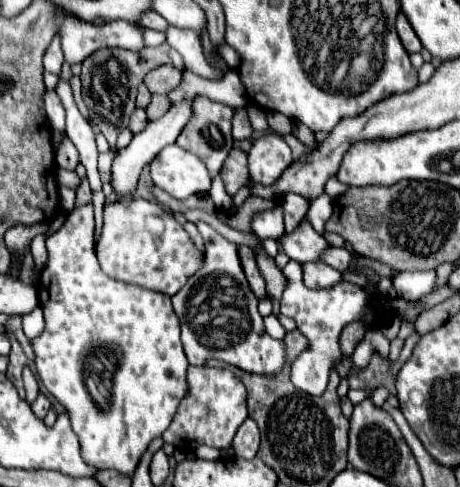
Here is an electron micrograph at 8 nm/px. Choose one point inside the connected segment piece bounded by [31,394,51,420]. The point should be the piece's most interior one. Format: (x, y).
(41, 407)

